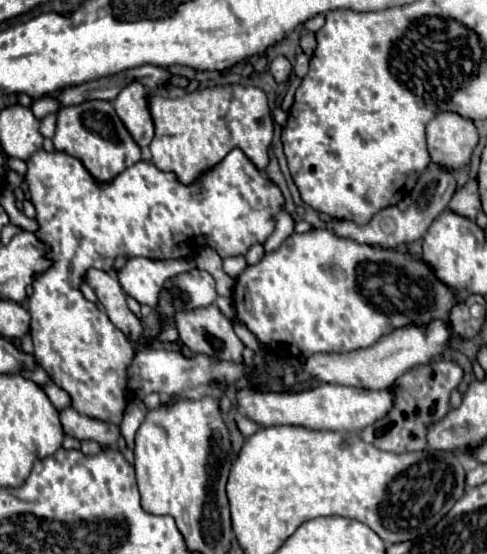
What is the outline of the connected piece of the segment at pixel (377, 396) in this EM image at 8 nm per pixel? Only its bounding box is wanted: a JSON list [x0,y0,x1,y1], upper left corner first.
[236,384,394,430]

